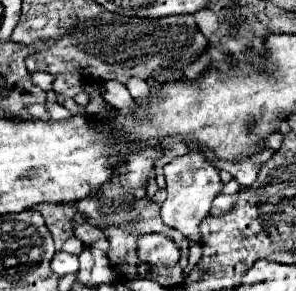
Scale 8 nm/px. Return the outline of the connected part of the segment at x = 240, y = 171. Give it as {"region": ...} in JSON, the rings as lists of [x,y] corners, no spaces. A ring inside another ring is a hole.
{"region":[[[265,148],[263,152],[253,154],[253,156],[245,158],[245,160],[241,160],[241,162],[235,162],[235,164],[233,164],[233,162],[215,158],[213,152],[205,152],[207,160],[211,160],[219,170],[227,170],[227,172],[229,172],[241,186],[251,186],[251,184],[255,182],[257,174],[259,174],[259,168],[261,168],[273,154],[275,154],[275,150]]]}

